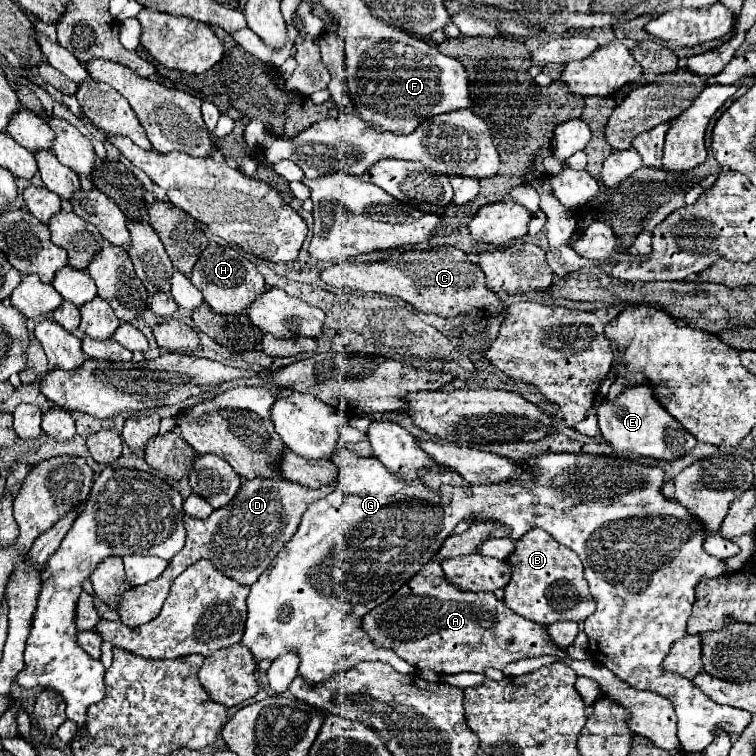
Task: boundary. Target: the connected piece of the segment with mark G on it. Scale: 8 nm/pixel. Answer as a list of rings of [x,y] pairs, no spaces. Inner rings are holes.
[[[352,452],[344,454],[348,456],[346,462],[340,462],[338,454],[334,456],[334,460],[338,460],[336,464],[342,468],[340,486],[326,498],[308,506],[296,534],[284,550],[278,552],[260,580],[250,586],[248,622],[242,644],[250,648],[256,660],[274,660],[286,650],[294,650],[302,660],[298,674],[310,684],[318,684],[366,660],[388,662],[402,674],[414,674],[416,668],[392,650],[372,644],[370,636],[362,630],[364,614],[386,602],[406,580],[428,564],[458,522],[472,518],[472,522],[492,520],[506,526],[510,530],[508,538],[514,542],[528,530],[542,528],[554,540],[580,556],[584,576],[590,584],[590,594],[598,602],[596,612],[584,622],[584,632],[590,640],[590,656],[610,668],[628,686],[648,690],[670,700],[678,718],[678,740],[684,752],[702,752],[716,738],[718,730],[726,734],[742,734],[750,724],[752,714],[746,714],[746,710],[716,704],[698,690],[692,680],[662,668],[662,660],[670,652],[670,646],[678,638],[686,636],[686,620],[694,604],[694,586],[702,578],[722,578],[734,574],[734,570],[726,566],[724,560],[718,560],[704,550],[702,544],[708,536],[704,524],[678,500],[668,500],[662,494],[664,470],[660,466],[646,466],[612,454],[542,452],[536,458],[516,464],[520,470],[524,468],[532,474],[530,480],[506,480],[500,484],[476,484],[470,488],[442,486],[438,490],[430,490],[422,480],[404,482],[376,458],[358,458]],[[558,474],[568,474],[568,484],[558,486],[554,482]]]

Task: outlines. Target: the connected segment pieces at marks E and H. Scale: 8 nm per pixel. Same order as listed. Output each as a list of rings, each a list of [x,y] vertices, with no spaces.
[[[636,384],[626,388],[616,396],[616,400],[602,400],[596,408],[598,426],[604,440],[616,450],[630,450],[640,456],[652,456],[658,460],[676,460],[682,454],[690,452],[696,444],[696,438],[682,428],[682,424],[668,414],[666,408],[656,400],[654,390],[648,384]]]
[[[210,244],[202,250],[198,262],[192,268],[190,280],[204,294],[204,302],[220,314],[240,314],[258,294],[266,292],[264,278],[258,274],[256,266],[244,254],[220,244]]]

